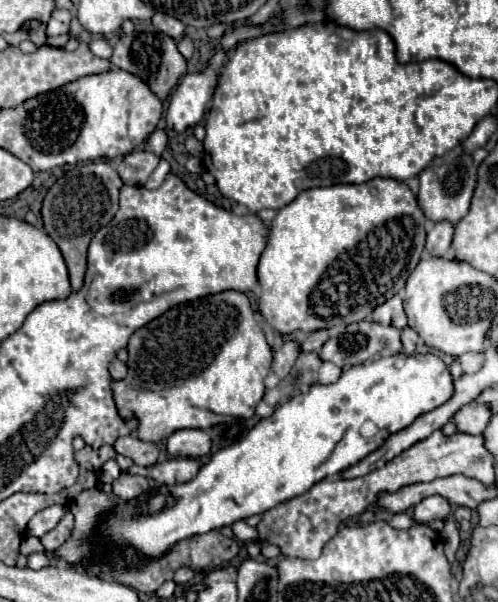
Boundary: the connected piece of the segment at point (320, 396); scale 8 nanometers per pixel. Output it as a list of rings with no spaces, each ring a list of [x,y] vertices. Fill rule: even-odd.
[[[396,354],[378,358],[370,364],[352,366],[342,372],[338,382],[322,386],[314,384],[308,394],[298,394],[290,402],[276,406],[274,414],[270,418],[260,420],[244,440],[226,446],[218,450],[208,464],[204,464],[194,480],[188,484],[174,484],[164,486],[160,492],[166,494],[166,506],[158,514],[142,514],[142,502],[140,500],[118,500],[96,524],[92,540],[98,546],[94,558],[84,558],[76,566],[88,568],[96,562],[112,564],[120,560],[124,554],[124,548],[132,546],[142,558],[156,558],[164,556],[176,540],[186,540],[188,536],[204,534],[216,528],[230,526],[238,520],[246,520],[254,514],[262,514],[268,508],[274,508],[276,504],[282,504],[284,500],[292,500],[292,496],[300,496],[300,492],[306,492],[312,488],[312,484],[334,476],[354,464],[358,464],[362,458],[366,458],[370,452],[380,448],[388,436],[404,430],[410,426],[420,414],[426,414],[444,402],[448,402],[454,394],[452,376],[448,366],[434,354]],[[364,422],[370,422],[370,428],[378,428],[378,432],[370,438],[360,434],[360,428]]]

